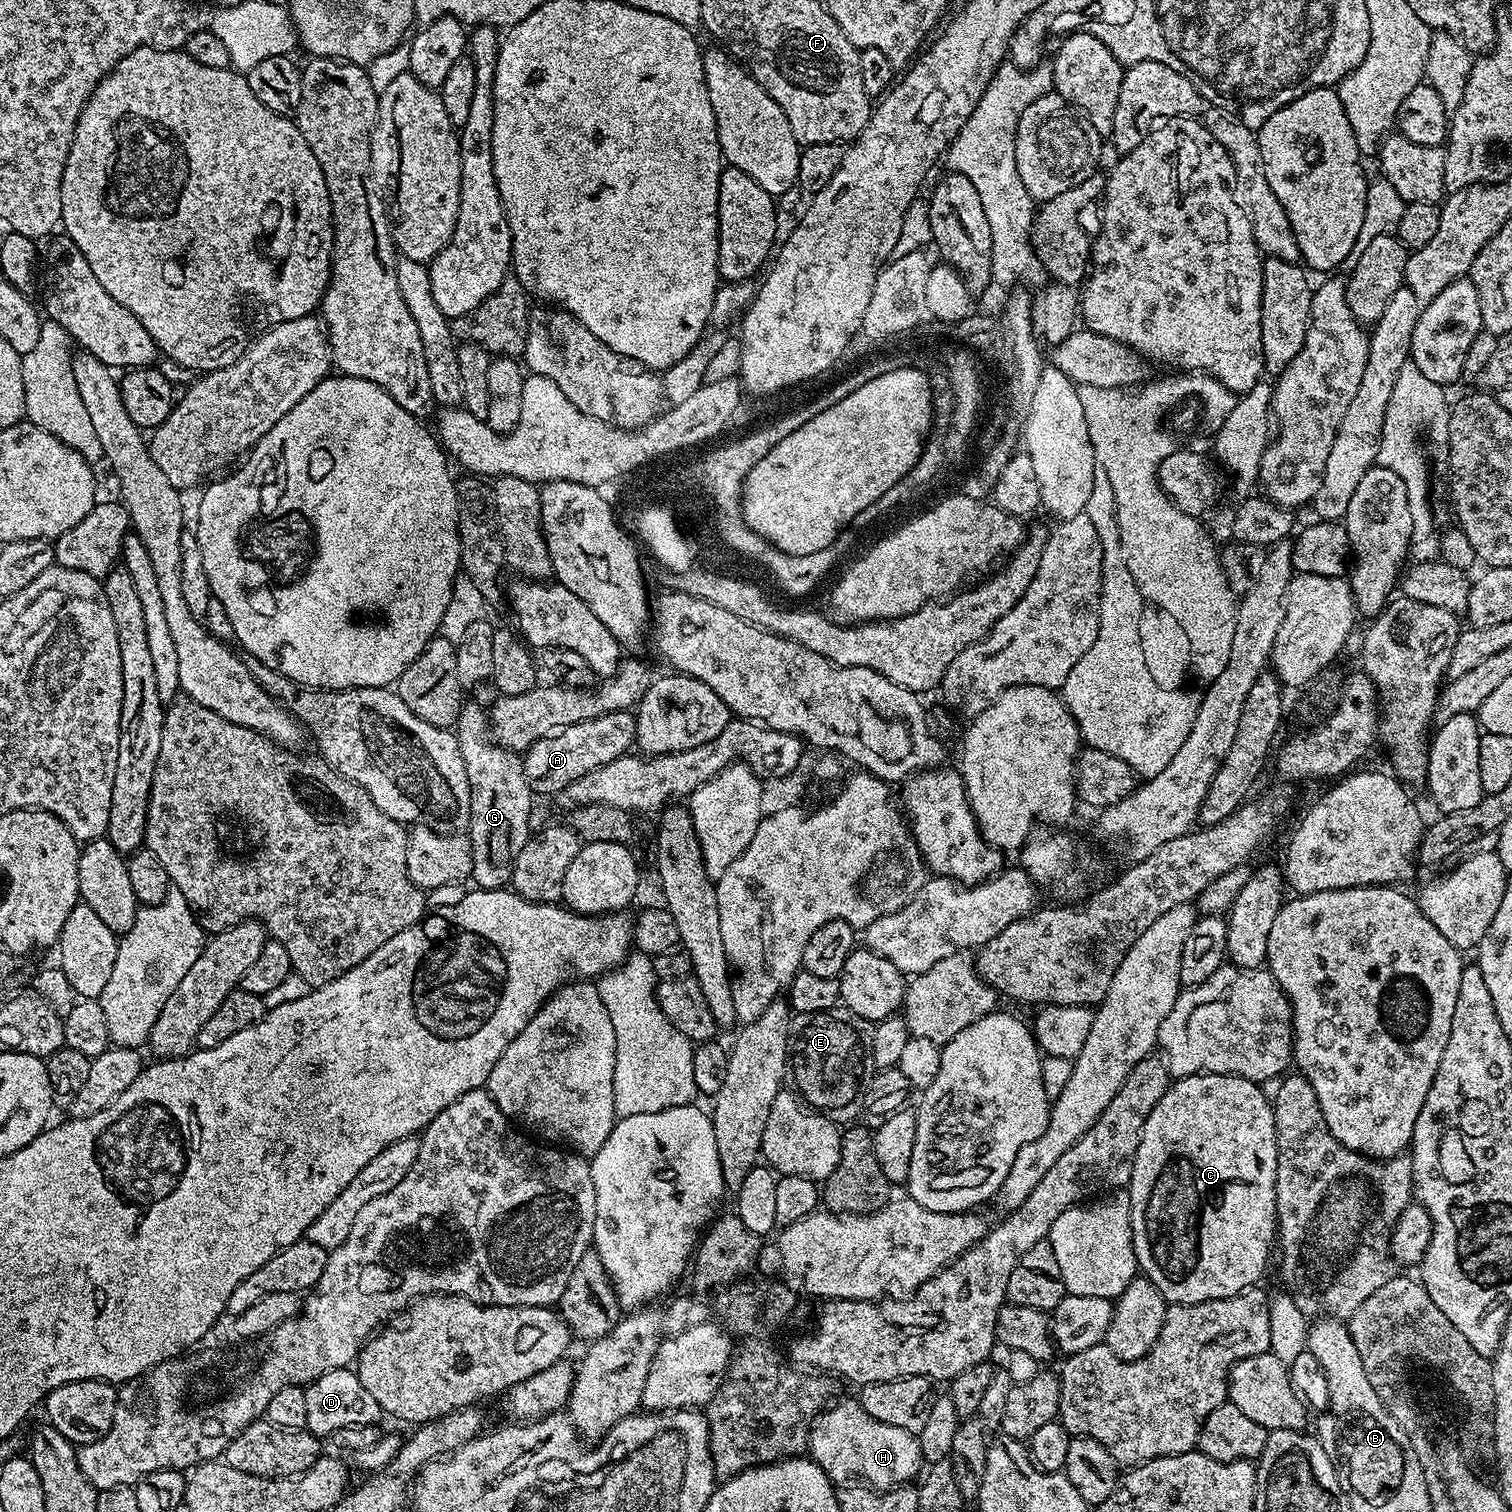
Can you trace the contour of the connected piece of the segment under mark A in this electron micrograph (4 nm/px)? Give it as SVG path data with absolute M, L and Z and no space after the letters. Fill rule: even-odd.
M631 711L611 712L593 720L571 724L553 732L551 736L543 736L538 742L534 742L528 747L528 751L522 756L524 773L528 783L532 785L533 793L552 792L552 794L559 794L566 786L570 786L570 782L582 778L582 774L606 766L618 759L619 756L625 755L633 747L635 739L636 718Z

